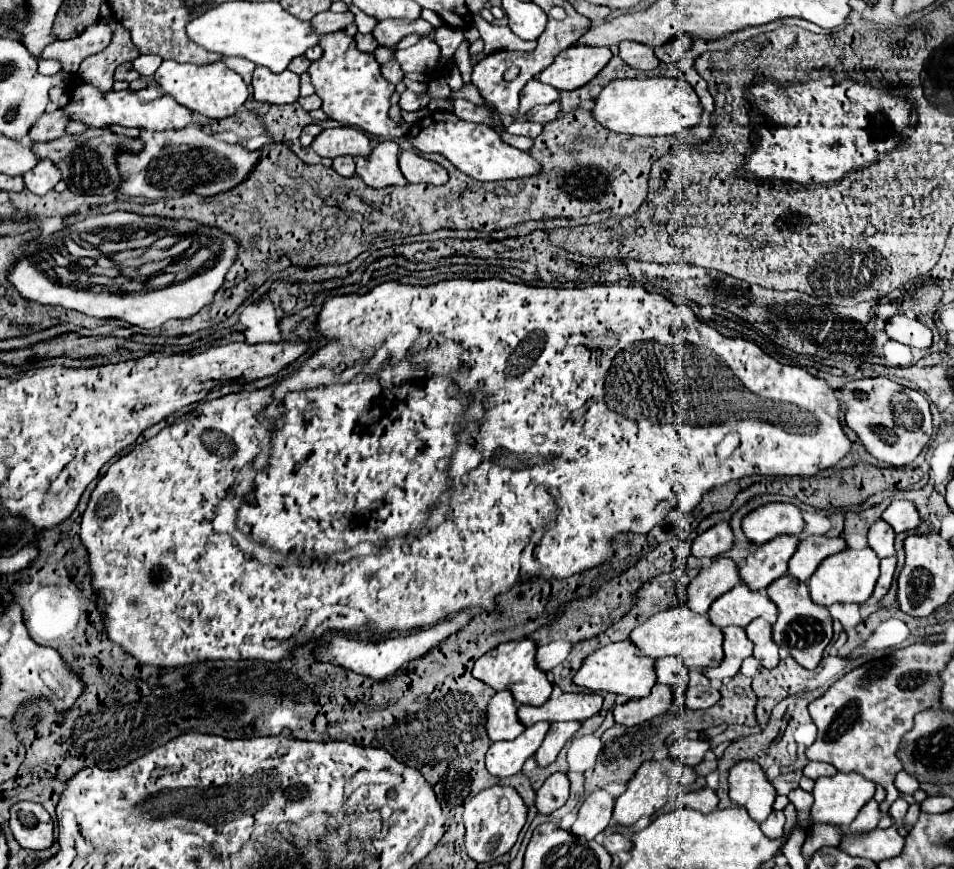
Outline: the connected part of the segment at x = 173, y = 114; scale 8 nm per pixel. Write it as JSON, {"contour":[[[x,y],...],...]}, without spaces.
{"contour":[[[75,83],[71,87],[71,105],[67,107],[67,113],[71,119],[79,119],[87,123],[89,127],[103,127],[111,123],[119,123],[123,127],[139,127],[139,129],[151,129],[151,131],[163,131],[163,129],[181,129],[193,121],[193,111],[185,109],[185,105],[173,101],[167,93],[163,93],[159,87],[145,87],[139,91],[113,91],[103,95],[89,83]]]}

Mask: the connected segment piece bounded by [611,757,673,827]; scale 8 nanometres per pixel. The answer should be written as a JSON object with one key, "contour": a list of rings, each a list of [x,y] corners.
{"contour":[[[673,759],[645,761],[627,783],[627,791],[615,799],[613,823],[629,827],[641,817],[651,817],[667,803],[667,781],[671,781],[665,771],[671,767]]]}

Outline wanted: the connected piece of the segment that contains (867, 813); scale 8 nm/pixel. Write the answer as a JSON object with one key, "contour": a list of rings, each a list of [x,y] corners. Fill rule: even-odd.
{"contour":[[[871,799],[857,815],[857,819],[849,825],[849,831],[851,833],[865,833],[865,831],[871,831],[877,827],[881,819],[881,811],[879,811],[879,803],[875,799]]]}

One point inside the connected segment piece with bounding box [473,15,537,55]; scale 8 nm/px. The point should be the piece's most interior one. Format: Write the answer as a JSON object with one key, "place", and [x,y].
{"place":[497,37]}

